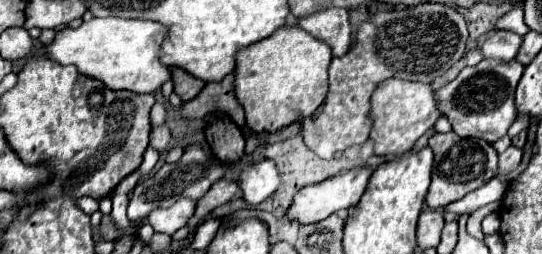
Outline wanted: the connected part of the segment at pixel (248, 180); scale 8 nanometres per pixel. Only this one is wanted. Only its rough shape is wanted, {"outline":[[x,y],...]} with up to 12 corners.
{"outline":[[271,160],[247,166],[239,188],[257,206],[279,186]]}

